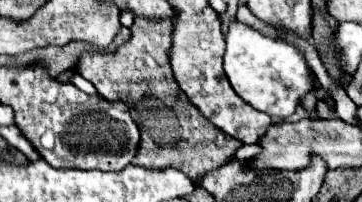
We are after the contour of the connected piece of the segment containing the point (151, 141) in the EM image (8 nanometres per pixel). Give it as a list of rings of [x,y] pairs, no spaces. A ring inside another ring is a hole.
[[[135,18],[129,42],[119,46],[113,54],[83,54],[77,70],[83,78],[95,84],[105,100],[125,102],[129,106],[129,112],[141,132],[139,154],[133,158],[133,164],[149,170],[177,168],[197,186],[197,178],[201,178],[201,174],[207,174],[209,170],[233,160],[243,142],[229,138],[229,134],[205,120],[205,116],[177,86],[169,62],[169,46],[173,42],[171,36],[173,22],[169,18],[159,22]]]

